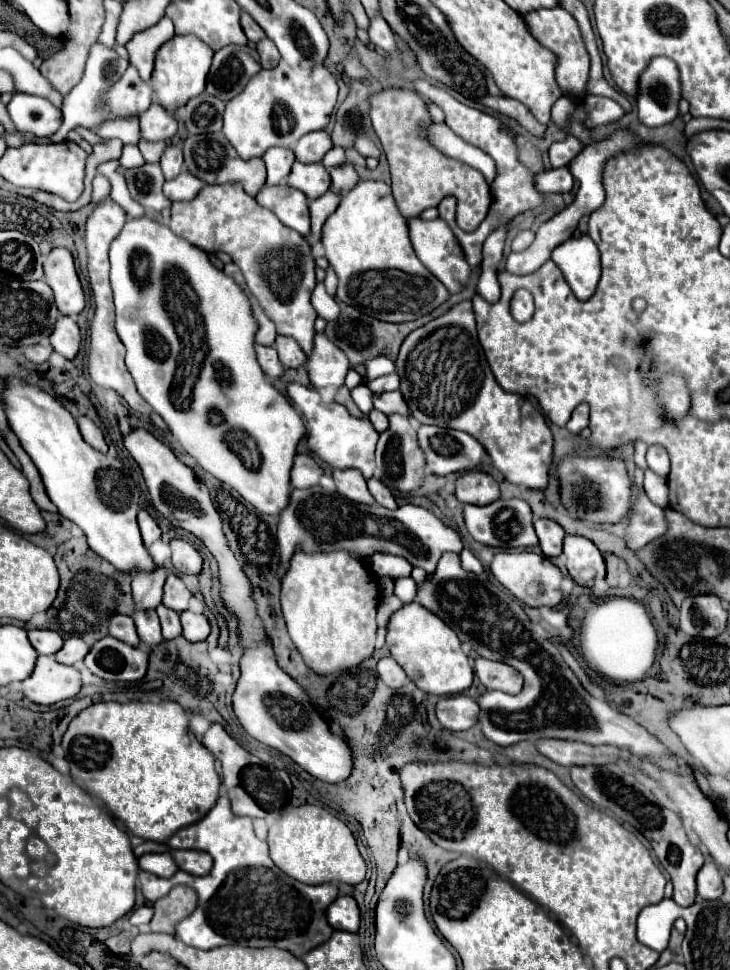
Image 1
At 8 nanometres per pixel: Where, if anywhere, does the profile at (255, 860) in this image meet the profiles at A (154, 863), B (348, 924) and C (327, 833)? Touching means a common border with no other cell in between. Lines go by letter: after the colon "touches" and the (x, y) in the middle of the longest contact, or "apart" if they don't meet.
A: touches (158, 876)
B: touches (326, 915)
C: touches (295, 878)

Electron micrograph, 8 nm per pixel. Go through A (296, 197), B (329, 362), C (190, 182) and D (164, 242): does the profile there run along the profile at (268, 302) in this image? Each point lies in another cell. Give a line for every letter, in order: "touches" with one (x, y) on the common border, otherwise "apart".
A: touches (278, 219)
B: touches (312, 344)
C: touches (190, 199)
D: touches (184, 239)

